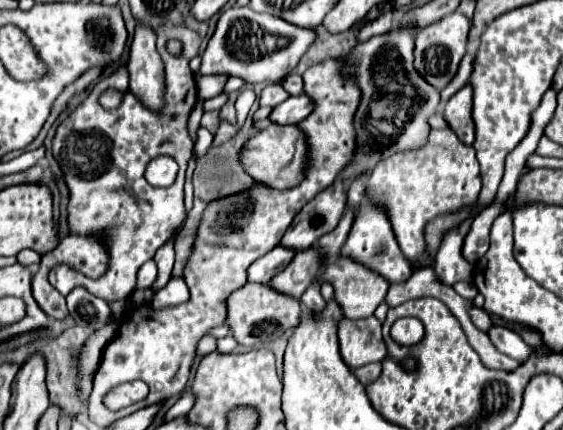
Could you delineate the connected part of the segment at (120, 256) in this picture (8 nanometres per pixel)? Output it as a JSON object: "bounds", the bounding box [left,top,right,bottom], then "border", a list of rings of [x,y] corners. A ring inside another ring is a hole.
{"bounds":[49,27,201,303],"border":[[[161,27],[161,31],[157,33],[157,49],[159,49],[159,53],[163,57],[163,63],[165,63],[165,83],[167,83],[167,105],[165,105],[165,111],[161,111],[157,115],[145,111],[145,107],[141,107],[139,99],[135,95],[131,95],[131,91],[129,91],[127,67],[119,67],[119,69],[115,69],[115,73],[111,73],[109,77],[99,81],[93,87],[91,95],[83,101],[83,105],[79,105],[59,125],[59,129],[55,133],[55,139],[53,139],[53,155],[59,161],[59,165],[63,165],[65,181],[67,181],[67,187],[71,191],[69,219],[67,219],[69,221],[69,229],[71,229],[71,233],[81,233],[81,235],[85,235],[85,231],[105,231],[105,235],[109,235],[109,241],[113,241],[113,243],[109,243],[109,247],[113,247],[111,267],[97,281],[87,279],[83,273],[79,273],[77,269],[71,269],[65,263],[55,265],[55,268],[49,273],[49,283],[61,295],[71,293],[75,287],[83,287],[91,295],[95,295],[95,297],[99,297],[99,299],[103,299],[107,303],[123,301],[123,299],[127,299],[135,291],[139,267],[145,261],[153,259],[153,255],[155,255],[155,251],[159,247],[163,247],[167,241],[177,237],[179,227],[187,219],[185,203],[183,203],[183,185],[185,185],[187,161],[189,161],[189,157],[193,153],[193,143],[191,143],[191,137],[187,133],[187,119],[189,119],[189,113],[193,111],[193,107],[197,103],[197,85],[195,85],[193,71],[189,69],[189,61],[199,53],[199,47],[201,47],[201,37],[193,29],[187,29],[187,27]],[[173,39],[181,43],[181,53],[177,53],[177,55],[171,55],[167,51],[167,43],[173,41]],[[107,89],[123,91],[123,101],[121,101],[119,107],[105,109],[99,103],[101,93],[107,91]],[[157,155],[169,155],[179,165],[177,179],[175,179],[175,183],[171,187],[153,187],[143,177],[147,163],[151,159],[155,159]]]}

